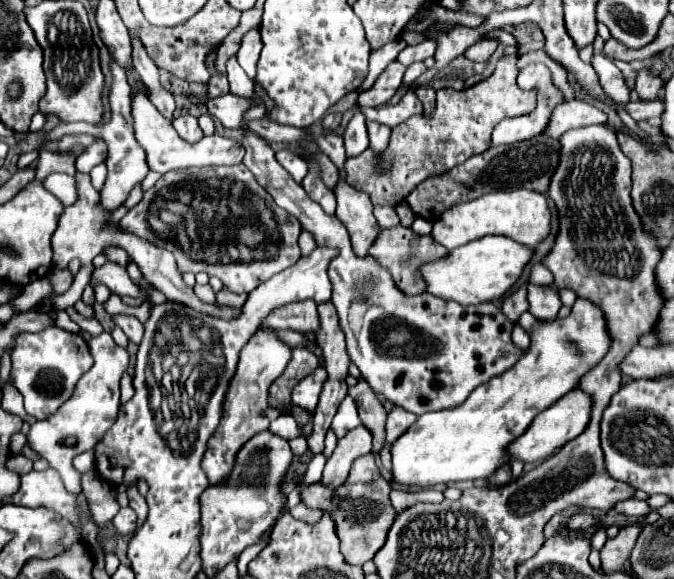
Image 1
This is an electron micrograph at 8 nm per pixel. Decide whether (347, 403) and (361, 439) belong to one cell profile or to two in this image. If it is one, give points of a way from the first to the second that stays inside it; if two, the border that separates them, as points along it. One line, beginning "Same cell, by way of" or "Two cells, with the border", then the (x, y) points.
Two cells, with the border (338, 439), (341, 439), (341, 437), (344, 437), (349, 431), (352, 431), (353, 429), (355, 429), (355, 427), (358, 427), (362, 424)

